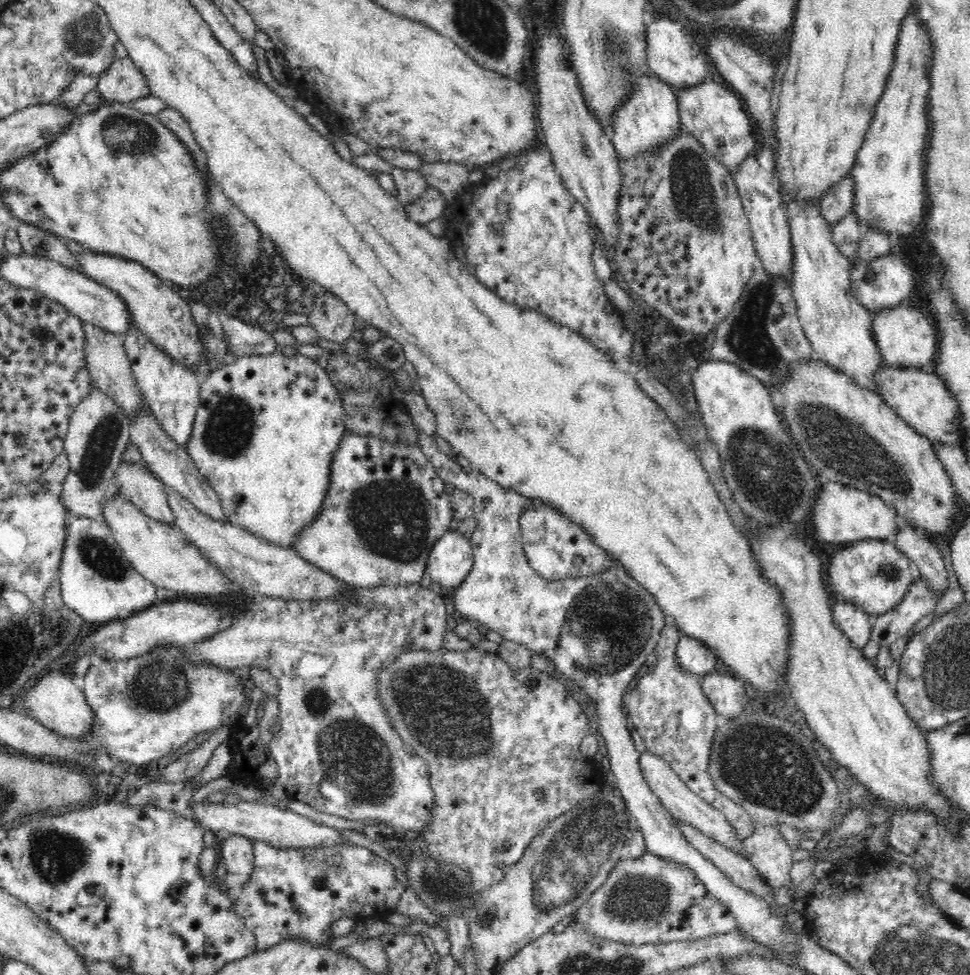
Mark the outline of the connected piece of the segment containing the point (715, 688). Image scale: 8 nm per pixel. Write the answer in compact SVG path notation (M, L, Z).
M710 672L701 678L701 685L720 720L736 718L748 705L746 684L734 675Z

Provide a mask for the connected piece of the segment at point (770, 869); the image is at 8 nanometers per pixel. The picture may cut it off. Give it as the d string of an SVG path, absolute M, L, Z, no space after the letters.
M755 824L754 832L743 842L744 856L774 889L790 884L793 850L776 826Z

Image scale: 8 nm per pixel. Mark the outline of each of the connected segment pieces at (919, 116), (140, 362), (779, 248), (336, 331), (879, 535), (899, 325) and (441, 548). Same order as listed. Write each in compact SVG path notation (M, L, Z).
M913 8L902 19L898 35L895 61L889 72L888 80L880 100L874 109L874 118L866 132L866 138L861 150L858 150L855 163L851 169L855 193L852 211L856 213L862 226L874 225L884 230L884 233L897 233L898 236L910 236L918 230L924 218L924 200L927 200L925 184L924 150L928 136L929 100L928 94L931 87L930 68L932 59L932 45L930 35L926 34L926 25L922 25L920 17Z
M130 326L122 336L123 345L135 376L137 388L142 392L153 415L166 434L180 446L185 446L192 432L199 403L200 378L188 367L164 353L140 329Z
M750 154L750 158L741 162L738 170L733 174L733 178L742 199L741 203L747 212L759 265L772 275L784 277L788 281L788 286L791 286L791 264L794 262L791 232L785 214L787 209L782 202L782 196L776 186L773 173L765 172L760 167L757 156Z
M329 291L316 298L312 310L306 313L318 337L338 344L352 338L353 324L358 320L348 305Z
M827 482L822 485L809 521L814 524L816 534L826 542L852 542L864 539L891 541L895 534L899 533L896 517L896 509L887 507L879 496L839 482Z
M906 303L872 312L872 334L882 357L882 364L899 369L921 369L937 354L936 329L920 310Z
M449 530L434 542L425 570L433 582L444 588L456 588L468 576L473 564L469 540L457 530Z

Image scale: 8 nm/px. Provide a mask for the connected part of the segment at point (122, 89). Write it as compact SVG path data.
M128 56L115 60L99 76L97 88L102 99L128 105L132 100L151 94L142 71Z

